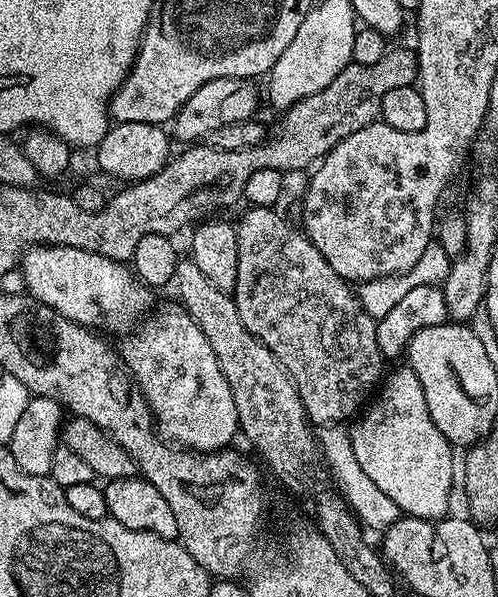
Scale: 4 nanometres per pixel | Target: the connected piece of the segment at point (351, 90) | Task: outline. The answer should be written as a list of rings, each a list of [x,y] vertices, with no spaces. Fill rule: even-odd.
[[[387,49],[384,60],[376,64],[361,66],[351,61],[349,66],[328,84],[316,96],[308,96],[300,100],[296,105],[281,115],[282,123],[278,126],[278,131],[271,133],[265,140],[256,144],[255,147],[242,148],[240,151],[220,151],[205,144],[190,144],[185,147],[183,154],[175,153],[167,162],[166,167],[158,174],[145,178],[143,182],[123,185],[123,190],[118,195],[111,197],[100,212],[88,212],[80,208],[80,204],[74,202],[69,193],[49,194],[48,191],[38,188],[33,191],[30,198],[30,207],[26,210],[26,226],[30,229],[30,234],[39,243],[47,246],[67,246],[68,248],[80,248],[84,252],[96,252],[105,258],[111,258],[117,262],[129,263],[133,259],[136,247],[140,245],[140,240],[149,234],[168,234],[177,235],[177,230],[182,230],[186,225],[197,223],[203,219],[208,210],[220,206],[230,206],[233,202],[243,201],[242,193],[244,184],[248,184],[248,179],[263,168],[276,168],[283,172],[289,170],[309,171],[319,160],[325,158],[326,153],[340,140],[352,136],[352,132],[360,132],[368,124],[379,121],[381,104],[384,96],[392,92],[393,89],[413,86],[418,80],[418,55],[413,49],[394,50]]]

